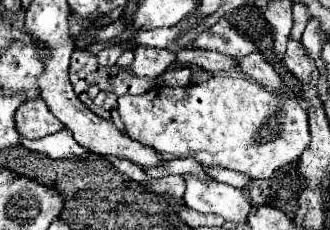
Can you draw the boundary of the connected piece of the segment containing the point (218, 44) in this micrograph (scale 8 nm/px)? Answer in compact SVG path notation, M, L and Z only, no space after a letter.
M220 19L208 31L200 33L198 39L194 41L194 45L198 49L204 47L204 49L220 51L220 53L232 55L232 57L242 57L242 55L248 55L248 53L258 51L258 47L252 41L244 39L242 35L238 35L236 29L226 19Z

